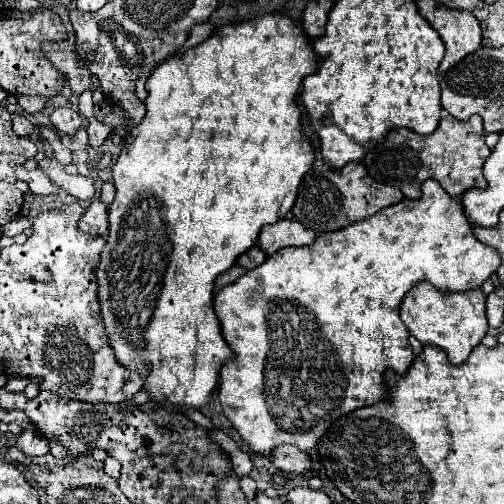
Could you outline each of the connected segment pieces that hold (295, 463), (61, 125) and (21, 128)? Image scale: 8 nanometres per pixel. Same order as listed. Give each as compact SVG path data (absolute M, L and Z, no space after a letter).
M283 445L277 447L271 455L271 461L277 469L283 473L293 473L293 475L305 475L311 469L311 457L303 451L299 451L293 445Z
M57 107L49 115L49 119L51 119L53 127L57 127L59 131L69 133L69 135L73 135L81 127L81 115L71 107Z
M17 113L17 115L13 115L13 131L17 135L31 135L33 133L33 123L27 117Z

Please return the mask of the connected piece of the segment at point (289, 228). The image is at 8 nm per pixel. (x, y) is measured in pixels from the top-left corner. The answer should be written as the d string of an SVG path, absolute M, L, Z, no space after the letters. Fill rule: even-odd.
M281 219L273 225L265 225L259 233L259 247L267 251L267 255L291 247L291 245L311 245L317 239L317 235L303 227L297 219Z

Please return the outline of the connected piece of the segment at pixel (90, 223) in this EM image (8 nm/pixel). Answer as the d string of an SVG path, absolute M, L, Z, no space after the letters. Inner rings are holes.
M93 201L77 223L79 223L79 231L87 235L105 237L107 235L107 203Z

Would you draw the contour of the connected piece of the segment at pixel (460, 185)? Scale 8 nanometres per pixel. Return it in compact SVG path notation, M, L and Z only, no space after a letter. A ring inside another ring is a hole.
M473 115L469 121L459 121L455 117L443 117L439 127L431 135L419 135L411 129L395 129L387 139L369 151L363 165L369 175L385 185L395 185L409 199L421 197L421 185L427 179L437 179L441 187L453 195L461 197L471 187L487 187L483 177L483 163L491 155L491 149L485 145L483 119Z

